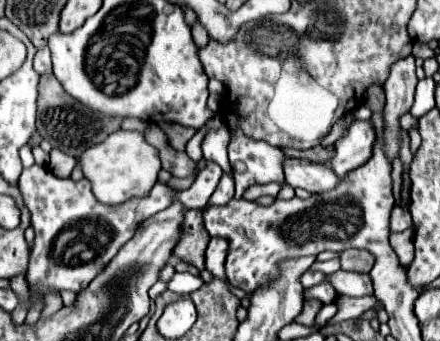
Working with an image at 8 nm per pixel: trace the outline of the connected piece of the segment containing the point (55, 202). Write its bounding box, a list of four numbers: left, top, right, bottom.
[18,161,222,295]

